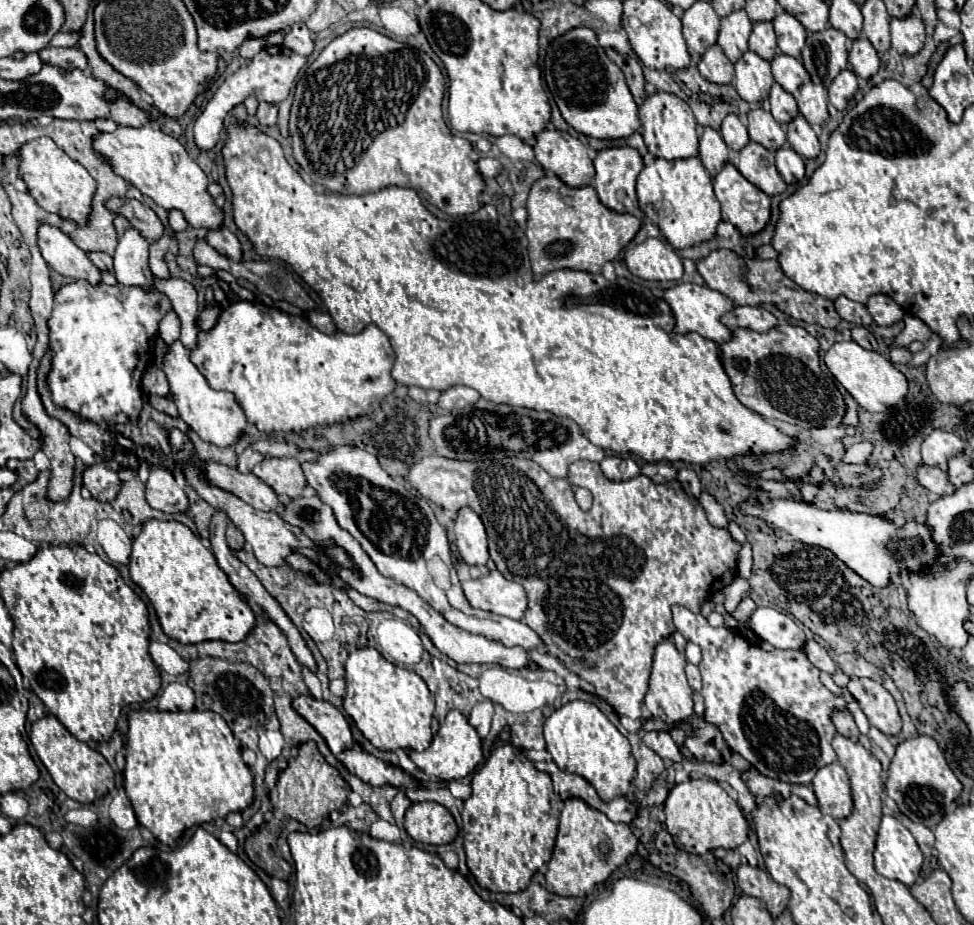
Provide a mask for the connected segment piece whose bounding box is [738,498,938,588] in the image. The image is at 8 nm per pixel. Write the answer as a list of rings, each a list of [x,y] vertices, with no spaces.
[[[772,498],[768,502],[740,502],[738,506],[742,514],[764,520],[776,536],[780,530],[788,540],[820,546],[834,552],[848,568],[852,568],[876,588],[888,586],[892,572],[920,572],[932,566],[938,554],[936,544],[930,538],[930,528],[924,522],[906,522],[904,526],[894,526],[890,520],[880,516],[844,512],[840,508],[822,510],[804,502],[782,498]]]

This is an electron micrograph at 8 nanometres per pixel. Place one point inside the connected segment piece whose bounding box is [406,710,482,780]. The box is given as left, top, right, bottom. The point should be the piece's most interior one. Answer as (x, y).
(456, 750)

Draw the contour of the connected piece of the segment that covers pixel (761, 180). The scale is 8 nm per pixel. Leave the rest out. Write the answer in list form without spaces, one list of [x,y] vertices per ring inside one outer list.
[[[750,142],[740,150],[740,160],[736,168],[748,182],[752,182],[768,196],[782,194],[786,190],[786,182],[782,180],[774,164],[774,152],[756,142]]]

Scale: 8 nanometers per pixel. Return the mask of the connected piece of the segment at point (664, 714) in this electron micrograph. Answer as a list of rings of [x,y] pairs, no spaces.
[[[672,636],[662,638],[656,644],[656,648],[654,648],[654,664],[652,664],[650,684],[648,684],[648,692],[646,692],[646,708],[648,708],[648,712],[652,716],[662,718],[668,724],[686,720],[694,712],[694,706],[692,706],[692,688],[688,686],[688,680],[686,680],[686,674],[684,674],[684,666],[686,666],[686,658],[674,646]]]

